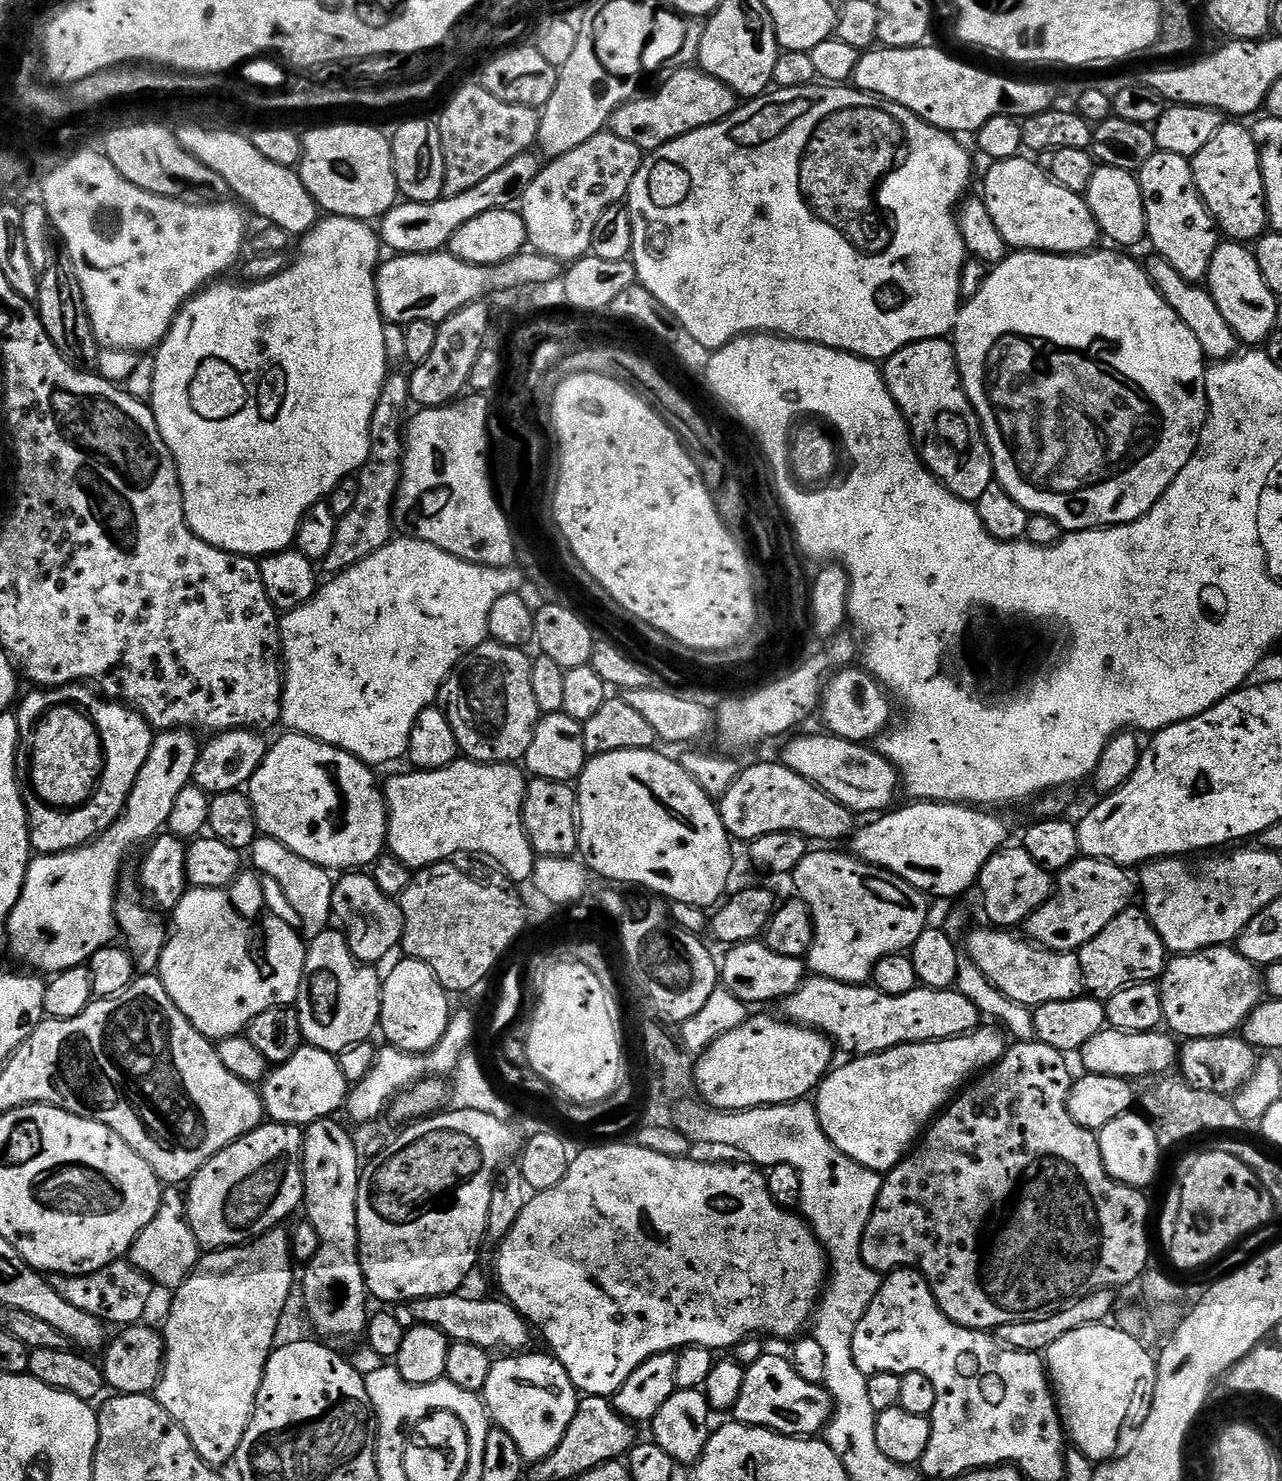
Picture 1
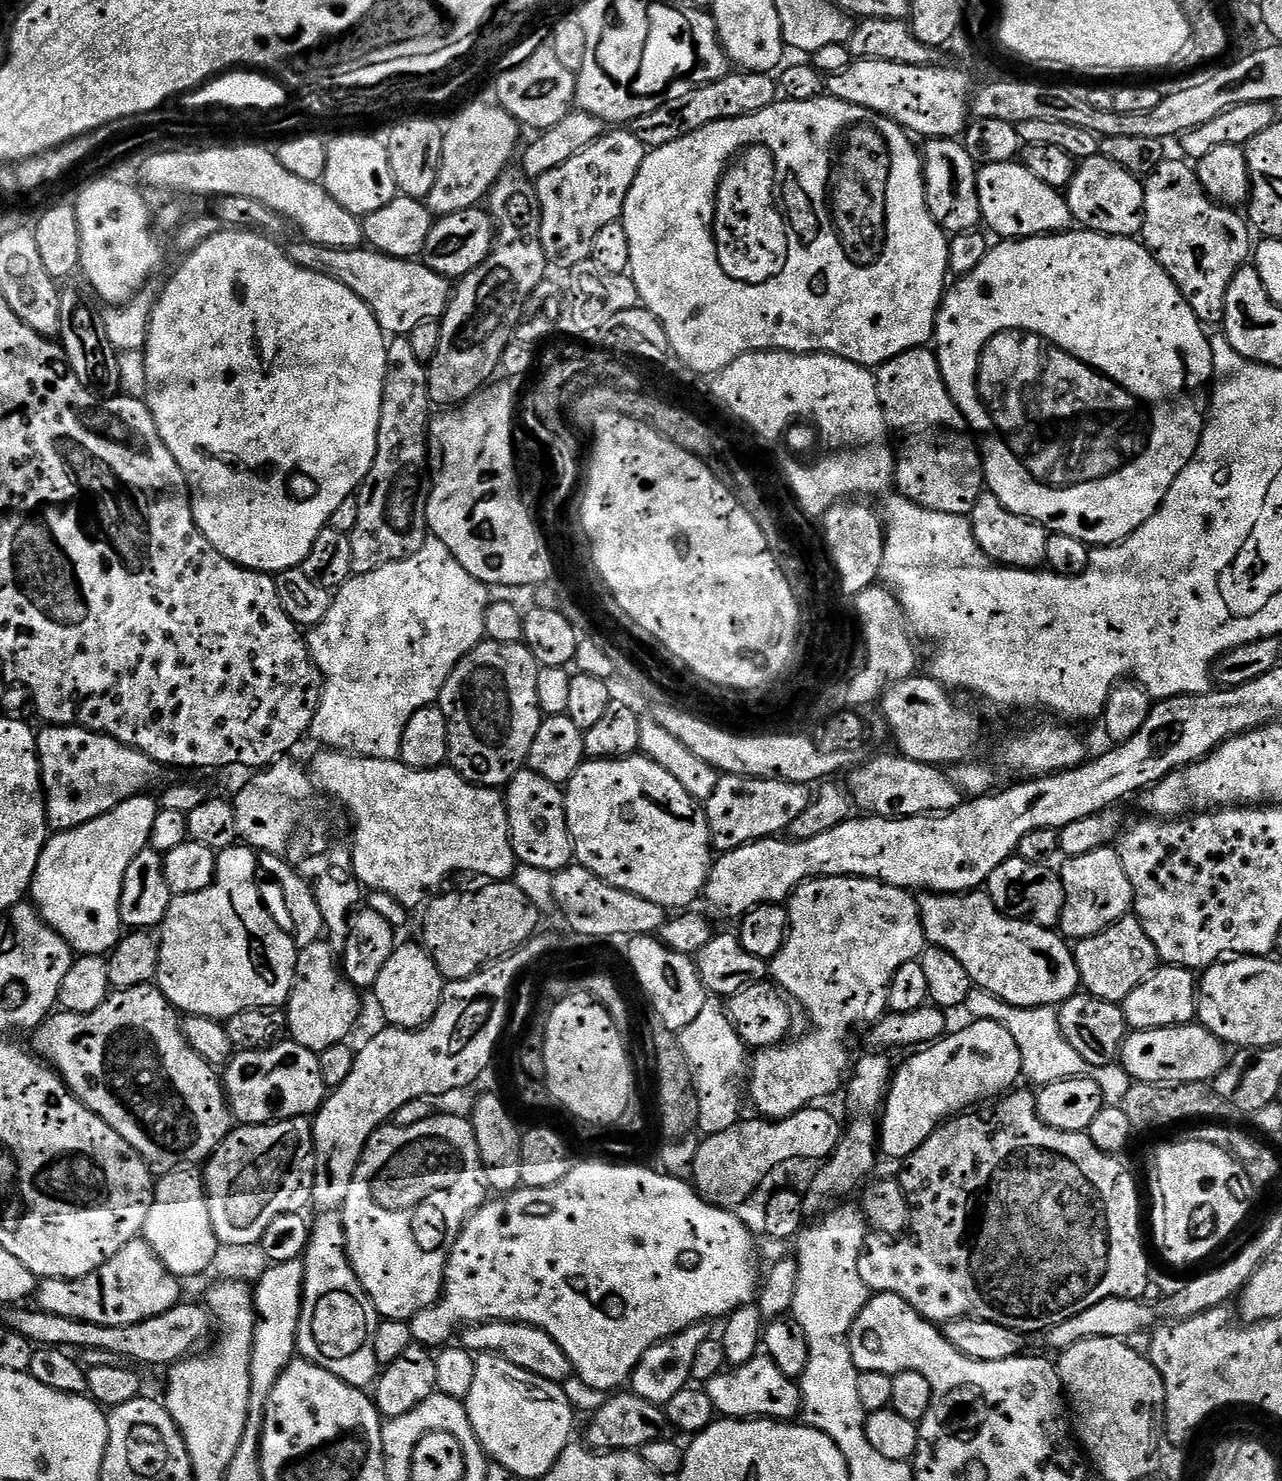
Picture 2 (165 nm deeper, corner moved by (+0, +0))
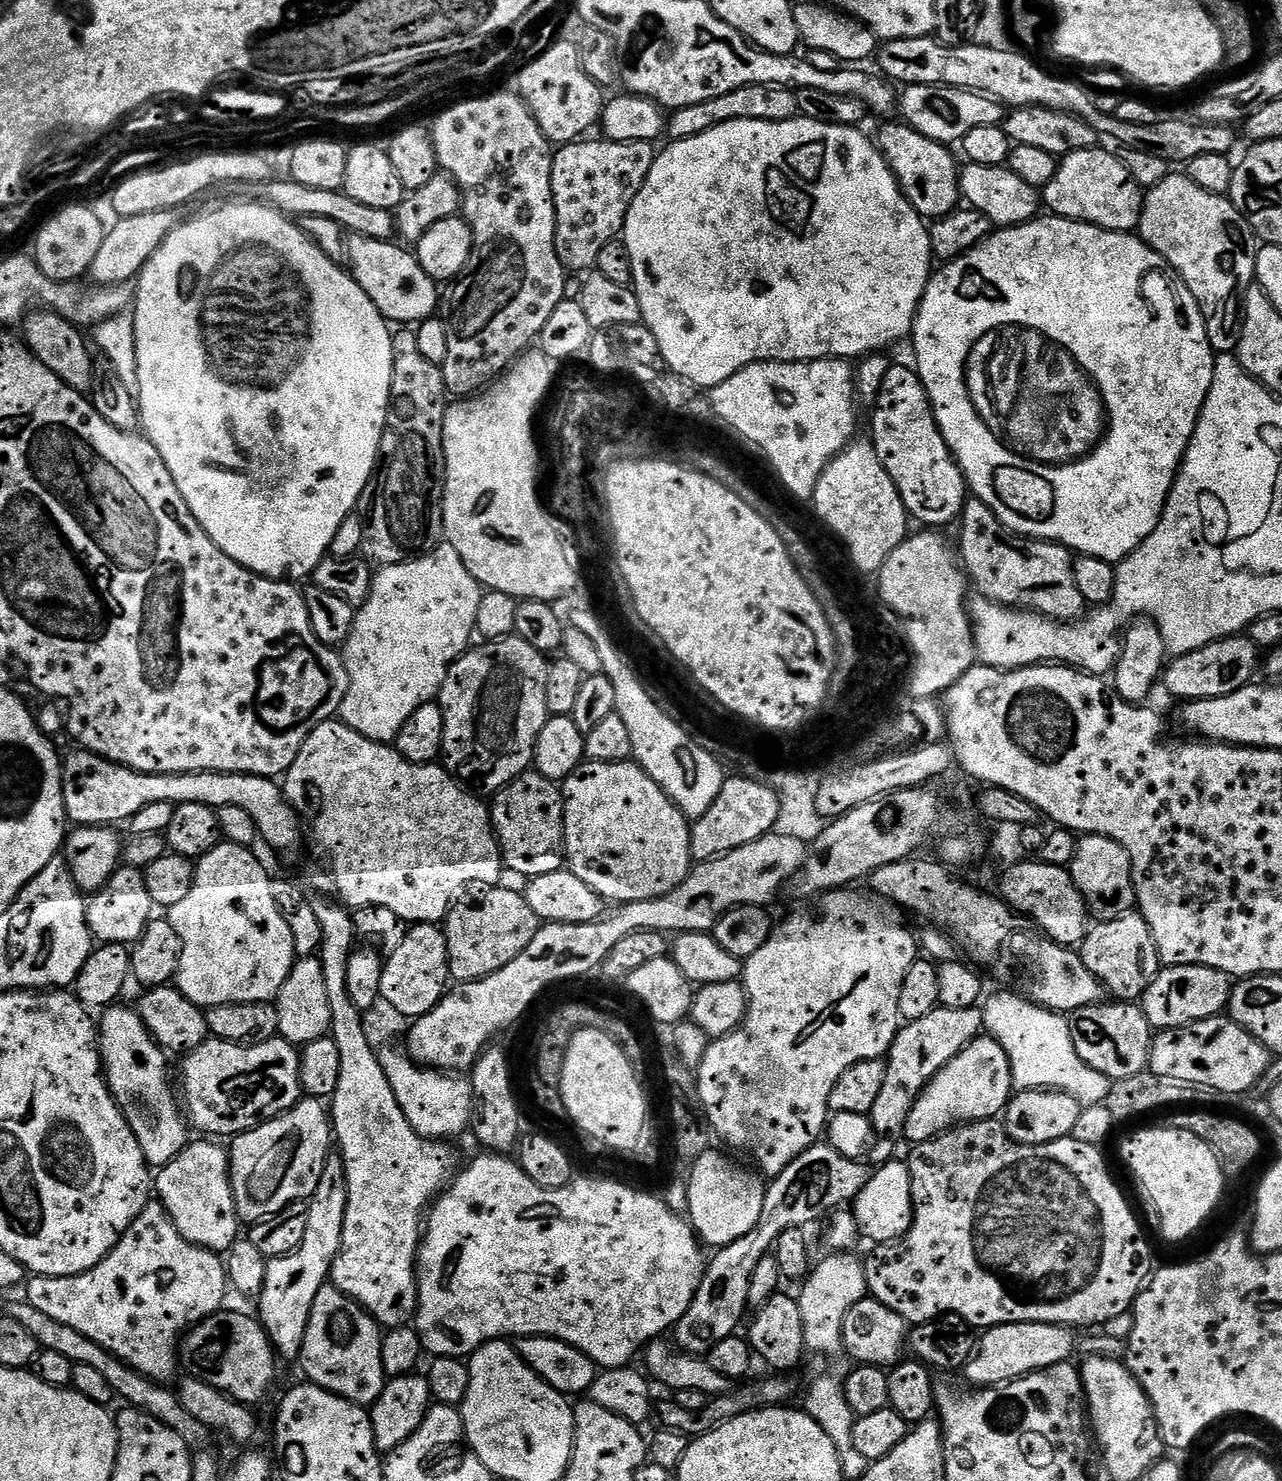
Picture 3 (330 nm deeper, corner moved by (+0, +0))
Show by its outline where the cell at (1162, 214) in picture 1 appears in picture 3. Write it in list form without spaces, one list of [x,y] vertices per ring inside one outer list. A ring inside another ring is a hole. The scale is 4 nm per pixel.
[[[1169,174],[1158,186],[1147,189],[1140,209],[1138,235],[1178,273],[1182,282],[1194,294],[1206,322],[1213,353],[1232,354],[1240,345],[1240,326],[1244,311],[1244,296],[1253,287],[1256,278],[1258,237],[1243,214],[1232,205],[1227,195],[1202,190],[1187,174]]]

